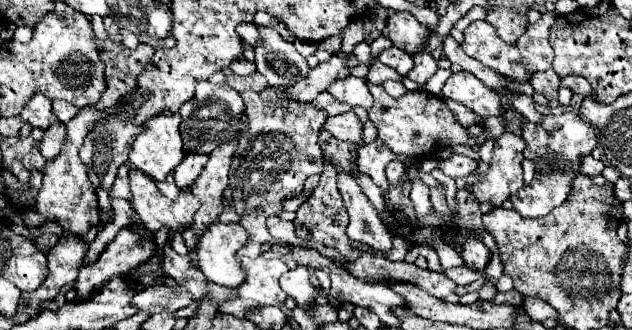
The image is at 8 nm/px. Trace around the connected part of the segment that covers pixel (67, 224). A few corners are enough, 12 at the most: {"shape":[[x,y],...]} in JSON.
{"shape":[[82,108],[68,146],[44,168],[36,198],[60,238],[100,222],[78,150],[96,120],[116,108]]}

